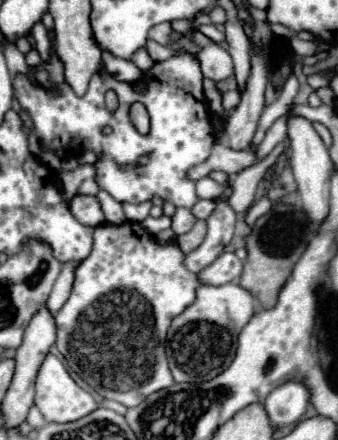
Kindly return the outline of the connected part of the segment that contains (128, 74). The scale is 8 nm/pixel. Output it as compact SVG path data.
M102 50L102 62L104 62L104 68L108 72L112 72L118 80L124 80L124 82L134 82L138 78L142 78L140 70L130 62L130 60L124 60L124 58L118 58L114 54L110 54L108 50Z

